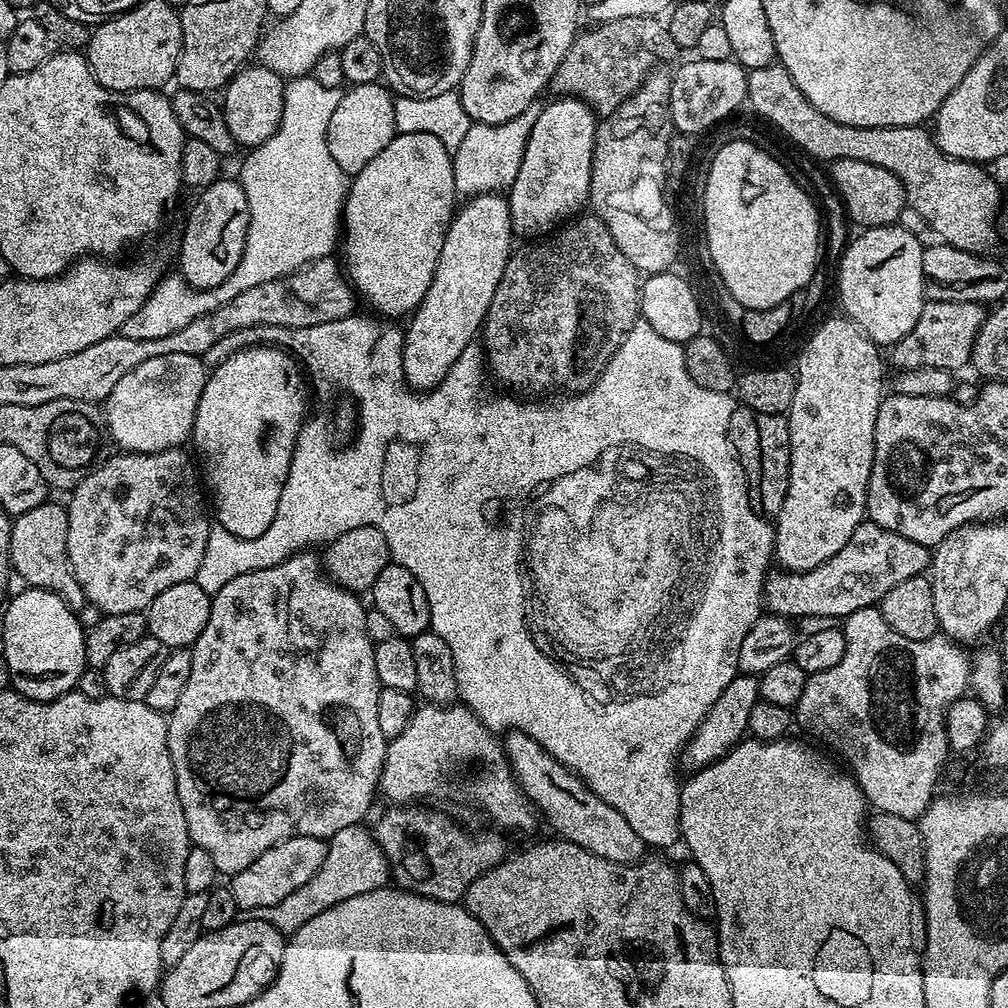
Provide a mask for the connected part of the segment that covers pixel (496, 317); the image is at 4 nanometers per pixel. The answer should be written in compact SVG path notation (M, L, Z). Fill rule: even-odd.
M577 215L571 222L565 223L551 234L545 235L535 242L525 243L528 244L525 248L517 247L508 257L506 270L502 274L502 282L498 282L498 290L494 290L494 298L490 302L490 310L486 314L482 329L483 357L486 360L492 356L492 368L496 368L496 372L500 372L500 376L504 376L504 380L508 380L508 388L513 393L548 392L551 388L565 388L568 394L587 392L595 384L597 378L604 373L610 358L620 349L620 344L627 338L628 331L635 326L640 316L641 273L637 272L635 266L630 262L630 258L626 258L626 254L622 254L622 250L618 250L614 238L610 238L610 232L606 230L599 215L584 215ZM528 332L580 332L580 340L588 340L588 336L584 336L584 332L600 332L600 336L596 336L596 344L580 344L580 348L572 348L572 352L532 352L532 356L528 356Z

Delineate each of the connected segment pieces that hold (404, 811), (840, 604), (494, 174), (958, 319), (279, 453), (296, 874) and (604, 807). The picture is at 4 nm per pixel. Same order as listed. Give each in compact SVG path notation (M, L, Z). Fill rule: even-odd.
M413 802L407 806L390 806L380 816L380 821L374 827L374 835L378 846L383 850L388 860L390 876L399 887L406 892L417 892L438 902L454 904L463 901L466 890L486 870L490 870L495 864L500 864L506 858L504 852L504 840L496 832L467 832L459 828L444 812L435 812L435 807L421 806Z
M865 522L854 530L850 542L834 554L822 566L818 566L809 572L786 572L783 570L769 571L764 578L764 598L769 613L785 618L797 618L796 616L837 616L843 618L854 614L854 610L871 608L879 605L880 600L898 582L906 582L906 578L925 575L930 568L930 549L918 542L910 542L910 538L902 538L902 534L894 534L882 526Z
M541 101L531 103L522 110L518 117L500 124L473 123L467 130L465 138L453 153L455 188L459 195L471 197L499 193L508 189L517 177L518 166L525 156L526 142L530 130L534 128L538 117L542 114L544 104Z
M932 300L924 305L914 330L906 334L891 349L892 360L900 370L917 368L941 368L955 373L956 368L967 365L972 358L972 347L978 330L984 325L985 309L976 304L959 304L956 300Z
M255 346L255 347L248 347L242 349L238 353L234 353L232 357L228 358L226 362L223 362L222 365L218 365L215 369L210 372L210 375L207 377L205 382L205 388L202 390L200 401L198 402L197 406L197 414L194 418L193 428L191 432L191 443L196 443L196 448L200 451L200 460L199 463L202 465L202 472L203 475L206 477L206 484L212 487L212 496L210 492L210 500L216 503L216 512L214 508L214 520L219 527L225 528L230 534L234 534L238 538L246 538L249 540L250 538L258 538L262 534L266 534L266 530L270 526L270 522L274 522L274 514L278 514L278 498L282 498L282 486L286 482L286 478L288 477L288 471L290 470L290 464L292 462L292 455L296 450L296 439L298 438L298 434L300 433L300 428L306 423L306 416L304 416L304 384L306 385L306 376L305 373L302 371L301 365L297 363L295 359L287 351L285 351L281 347L277 346Z
M305 836L286 838L286 842L278 842L278 846L270 846L270 850L266 850L266 854L262 854L259 858L254 858L254 862L246 866L246 870L231 877L230 887L237 909L274 906L274 902L282 902L282 898L294 894L298 886L306 886L306 882L310 882L310 878L318 874L322 862L326 862L327 849L327 840Z
M515 730L503 737L504 757L512 768L512 777L524 792L537 813L553 828L555 835L562 840L569 840L590 854L598 854L598 858L606 858L619 864L635 864L646 856L646 845L638 834L634 834L634 826L614 810L594 790L585 786L583 780L571 772L565 764L558 762L534 738L525 732Z

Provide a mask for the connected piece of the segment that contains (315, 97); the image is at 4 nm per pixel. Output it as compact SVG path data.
M310 74L297 76L285 83L284 109L278 130L266 142L262 142L245 155L248 157L245 158L244 165L238 173L250 210L250 222L244 253L234 274L230 274L230 278L226 278L226 282L222 282L217 288L202 289L191 288L179 274L168 276L165 280L163 277L146 298L146 302L138 306L137 312L130 314L130 318L126 318L122 329L123 336L135 340L167 338L170 334L182 330L182 326L194 322L194 318L213 312L221 304L230 302L230 298L238 298L238 294L243 294L246 290L254 290L254 286L262 286L266 282L276 280L279 276L291 276L305 264L311 264L312 261L320 260L324 256L332 256L335 248L337 251L338 237L342 232L344 201L348 195L350 180L330 156L327 145L327 126L330 123L330 116L338 106L341 93L340 88L324 88Z

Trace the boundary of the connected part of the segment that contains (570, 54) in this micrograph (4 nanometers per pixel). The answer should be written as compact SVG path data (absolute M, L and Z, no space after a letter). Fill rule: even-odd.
M654 16L618 18L597 25L577 35L553 74L550 88L561 97L583 100L593 112L606 117L640 89L648 73L659 65L656 63L674 52L674 45L668 39L665 25Z

